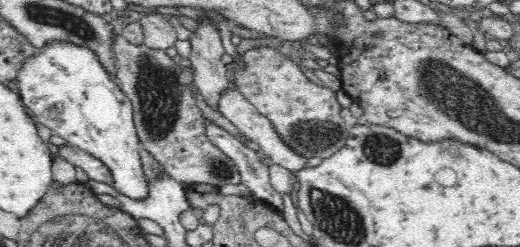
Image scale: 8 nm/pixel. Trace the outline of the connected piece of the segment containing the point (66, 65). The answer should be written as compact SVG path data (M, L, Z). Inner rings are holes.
M52 43L49 47L39 50L37 56L28 58L18 75L17 86L23 104L33 112L37 122L51 128L52 135L65 139L105 163L110 172L112 187L121 196L139 202L149 198L149 181L141 162L141 147L136 134L132 103L119 84L99 65L93 52L67 43Z

